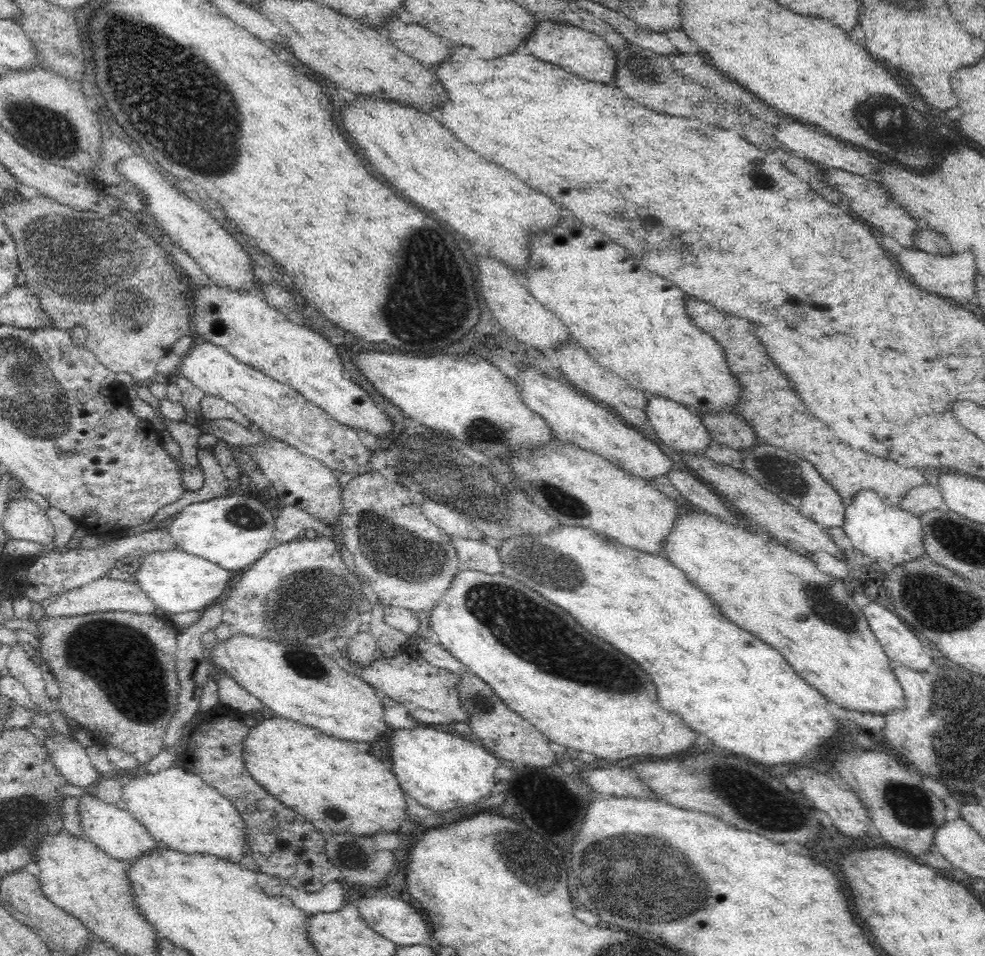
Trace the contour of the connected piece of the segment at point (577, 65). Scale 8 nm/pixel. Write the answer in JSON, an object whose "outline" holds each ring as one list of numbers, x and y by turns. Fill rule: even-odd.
{"outline":[[536,19,537,25,523,40,523,51,544,62,556,64,588,81,608,84,610,80,614,80,616,53,600,35,560,21]]}

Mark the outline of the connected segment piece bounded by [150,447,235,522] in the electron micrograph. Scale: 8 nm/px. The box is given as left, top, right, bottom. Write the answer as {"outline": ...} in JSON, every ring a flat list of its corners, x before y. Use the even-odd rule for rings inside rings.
{"outline":[[212,447,198,448,197,458,204,476,204,486,196,491,186,491,180,500,166,505,156,511,151,516,150,521,162,522,168,517,175,515,181,508,194,504,195,502,204,502,213,498,224,497,233,494,235,484,228,480,222,473,218,460,213,455]]}

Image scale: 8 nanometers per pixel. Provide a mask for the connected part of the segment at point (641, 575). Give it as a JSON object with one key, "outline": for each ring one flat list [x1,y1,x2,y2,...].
{"outline":[[560,525,551,531,548,531,543,535,530,535,530,536,514,536,514,538,506,538,502,540,502,546,498,548,498,554,500,554,501,560,501,572,504,572,506,576,512,576,514,580,522,582,524,586,536,590,540,596,544,596,546,600,550,600,552,604,560,606,562,610,566,610,568,614,572,614,576,618,576,622,580,626,584,626,592,636,598,636,602,638,604,642,612,644,616,650,620,650,622,654,626,654,628,658,632,658,644,672,650,674,652,678,652,684,656,686,658,690,658,704,668,710,668,712,674,712,678,716,682,716,682,720,696,732,702,732,706,734,714,744,718,744,720,748,726,748,726,750,732,750,734,754,742,754,742,756,748,756,756,762,762,762,766,760,768,766,774,766,774,764,782,764,782,762,798,762,806,750,822,750,822,746,834,738,838,734,838,728,840,728,840,720,834,718,830,712,826,712,826,700,822,696,821,692,810,688,788,664,786,660,770,646,762,644,758,638,742,632,740,628,730,624,730,621,719,611,719,608,713,603,713,600,700,590,699,586,695,586,689,580,686,575,683,574,679,568,676,568,666,557,662,554,653,555,644,551,639,551,623,544,620,544,614,539,608,539,601,534,596,533,590,528,584,528,581,526,568,526]]}

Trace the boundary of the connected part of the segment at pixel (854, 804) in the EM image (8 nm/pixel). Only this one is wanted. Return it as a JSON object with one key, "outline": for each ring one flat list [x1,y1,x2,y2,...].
{"outline":[[796,768,796,778,800,780,801,795,808,800,813,809,822,810,830,816,832,824,850,838,858,838,868,835,868,828,873,825,869,812,859,802,857,795,845,785,840,783,834,776,816,772,812,768]]}

